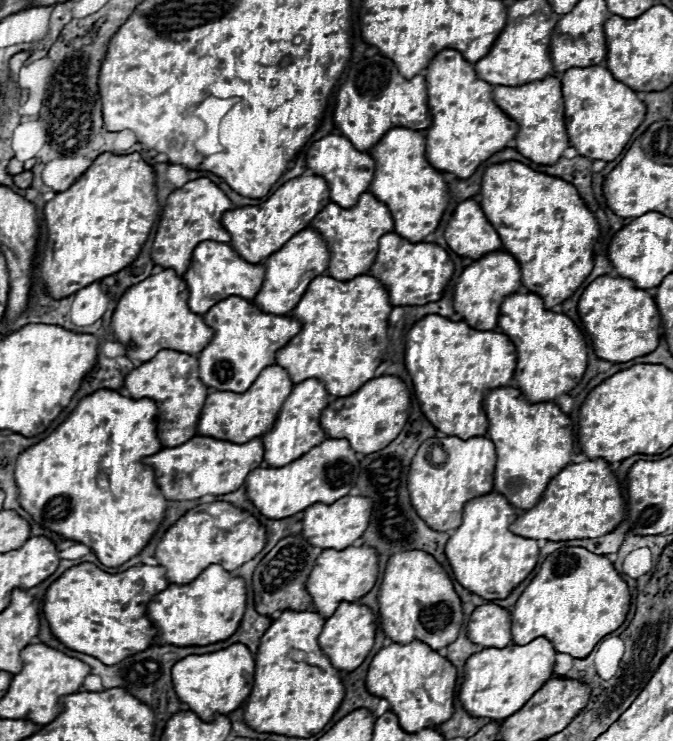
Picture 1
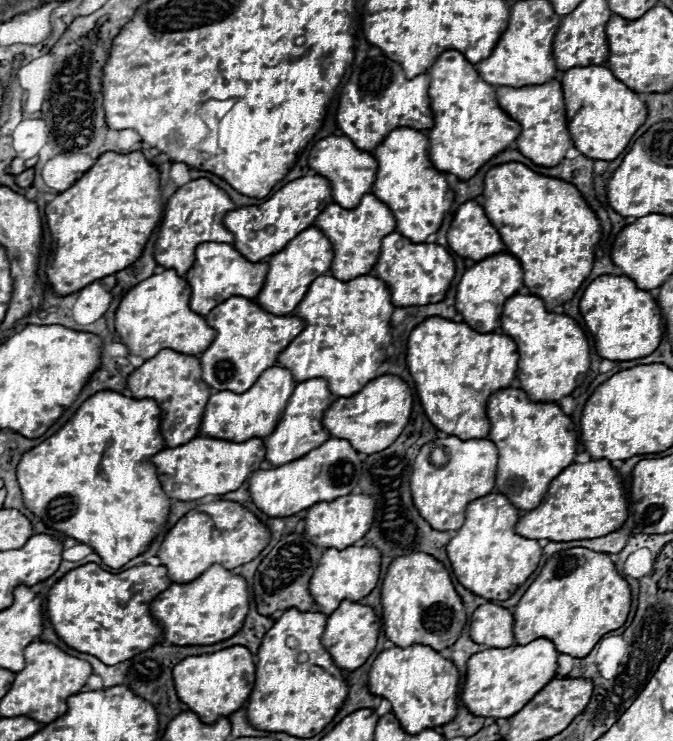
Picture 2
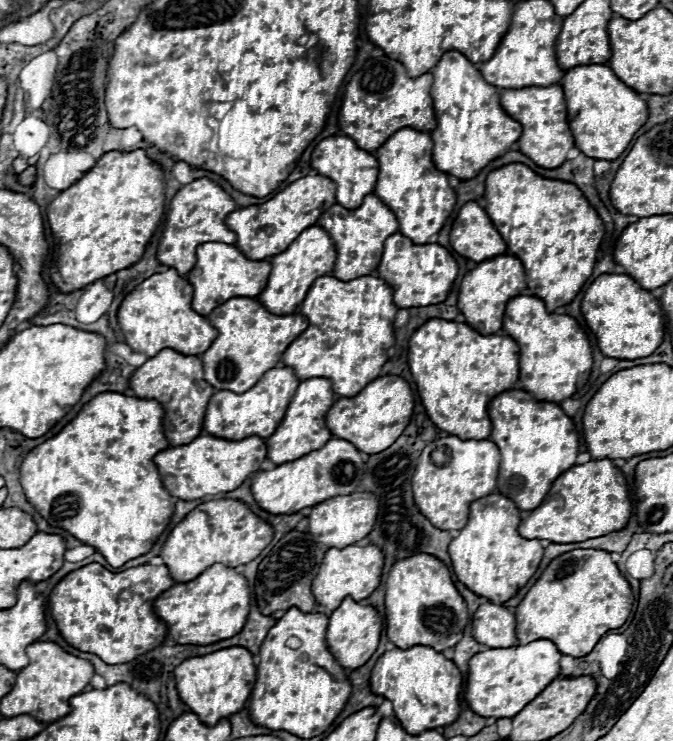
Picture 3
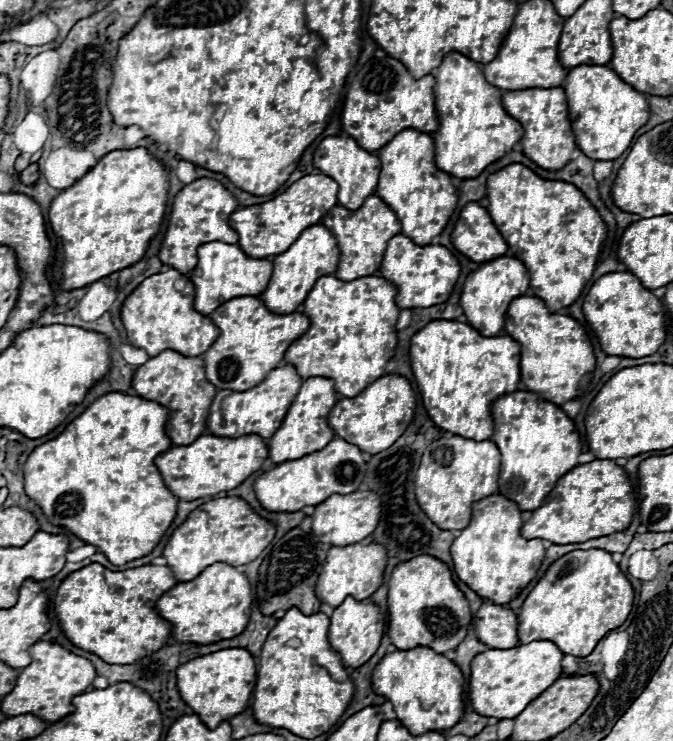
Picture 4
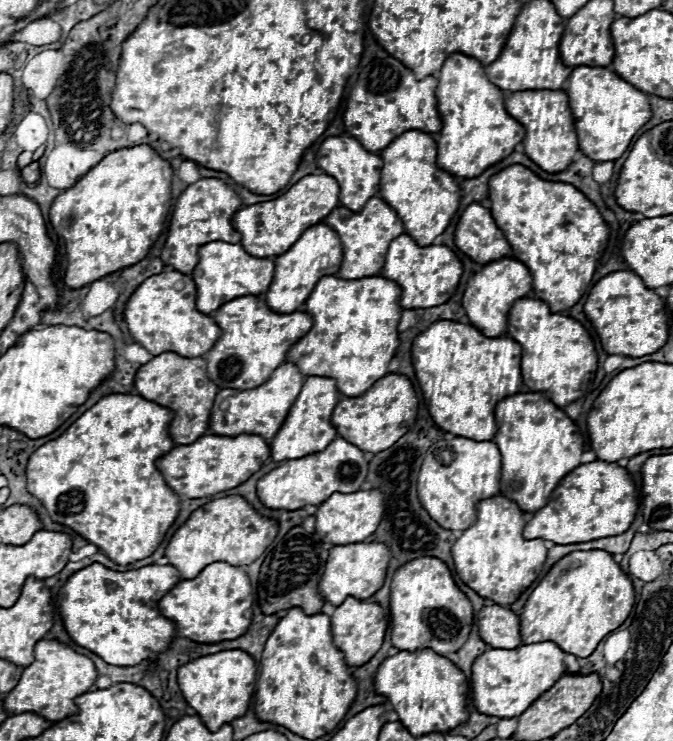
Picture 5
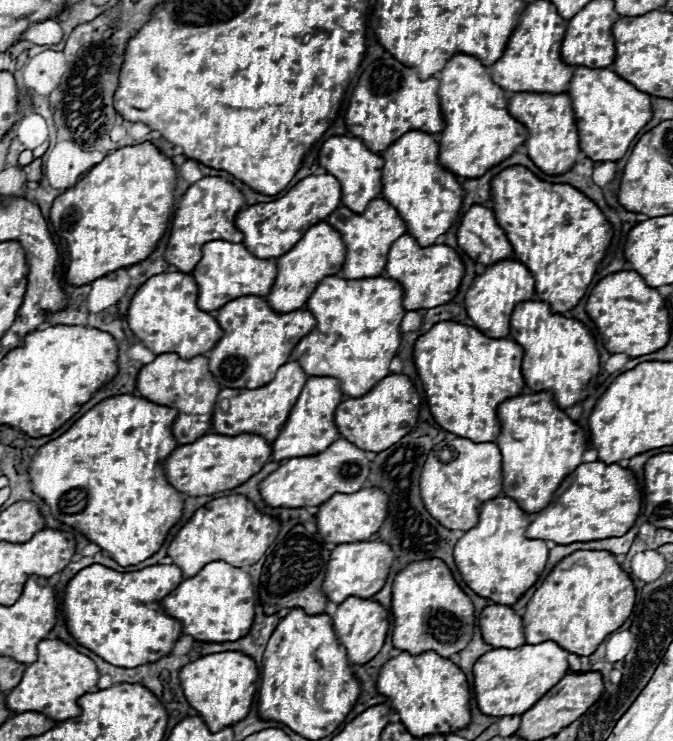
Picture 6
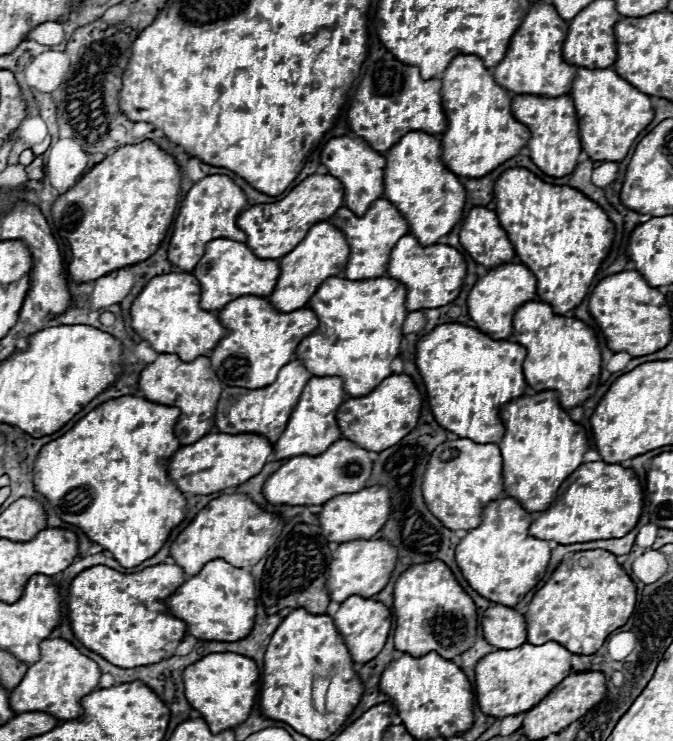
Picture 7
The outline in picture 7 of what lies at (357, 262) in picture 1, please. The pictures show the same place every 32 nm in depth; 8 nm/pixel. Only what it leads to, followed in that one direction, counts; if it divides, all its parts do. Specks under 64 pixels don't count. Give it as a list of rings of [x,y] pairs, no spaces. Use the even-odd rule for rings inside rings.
[[[376,200],[368,212],[358,218],[352,210],[348,210],[346,206],[342,206],[332,218],[330,222],[334,226],[338,226],[348,244],[350,244],[350,258],[344,270],[344,276],[348,280],[370,280],[370,278],[380,278],[386,274],[388,262],[390,262],[390,252],[396,246],[396,242],[408,234],[408,222],[404,220],[404,216],[396,210],[396,206],[392,206],[392,202],[388,200]]]

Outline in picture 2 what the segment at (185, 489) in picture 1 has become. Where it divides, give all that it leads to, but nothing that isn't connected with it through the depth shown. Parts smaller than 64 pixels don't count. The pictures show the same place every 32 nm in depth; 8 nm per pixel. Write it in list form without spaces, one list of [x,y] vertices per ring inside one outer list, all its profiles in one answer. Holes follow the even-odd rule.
[[[196,436],[192,442],[164,448],[150,460],[158,470],[164,492],[174,500],[198,500],[208,494],[226,494],[238,490],[244,480],[260,468],[264,462],[266,448],[262,438],[250,438],[244,442],[230,442],[210,436]]]

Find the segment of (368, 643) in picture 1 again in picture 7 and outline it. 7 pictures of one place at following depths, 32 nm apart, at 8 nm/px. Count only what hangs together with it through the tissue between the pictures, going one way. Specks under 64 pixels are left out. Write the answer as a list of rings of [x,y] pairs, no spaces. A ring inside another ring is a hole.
[[[350,596],[348,600],[344,600],[332,618],[352,654],[352,660],[360,662],[360,664],[364,664],[380,654],[380,650],[386,644],[390,626],[392,626],[392,610],[386,608],[382,602],[376,602],[372,598],[362,598],[362,596]]]

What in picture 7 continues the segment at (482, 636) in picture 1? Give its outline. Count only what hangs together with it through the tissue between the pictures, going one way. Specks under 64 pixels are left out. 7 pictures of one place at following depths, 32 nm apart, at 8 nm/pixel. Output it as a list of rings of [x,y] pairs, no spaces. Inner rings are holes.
[[[496,604],[484,612],[482,630],[486,640],[500,650],[512,650],[526,642],[524,616],[502,604]]]

